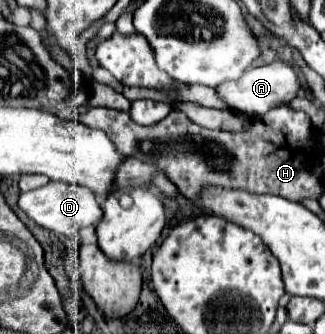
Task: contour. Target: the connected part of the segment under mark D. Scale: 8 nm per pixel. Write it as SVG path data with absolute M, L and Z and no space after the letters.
M48 182L46 186L30 192L22 192L18 200L20 208L42 228L52 230L54 234L64 234L68 238L76 238L82 228L92 226L100 216L102 210L94 198L94 192L86 186L78 184L62 184L62 182Z

